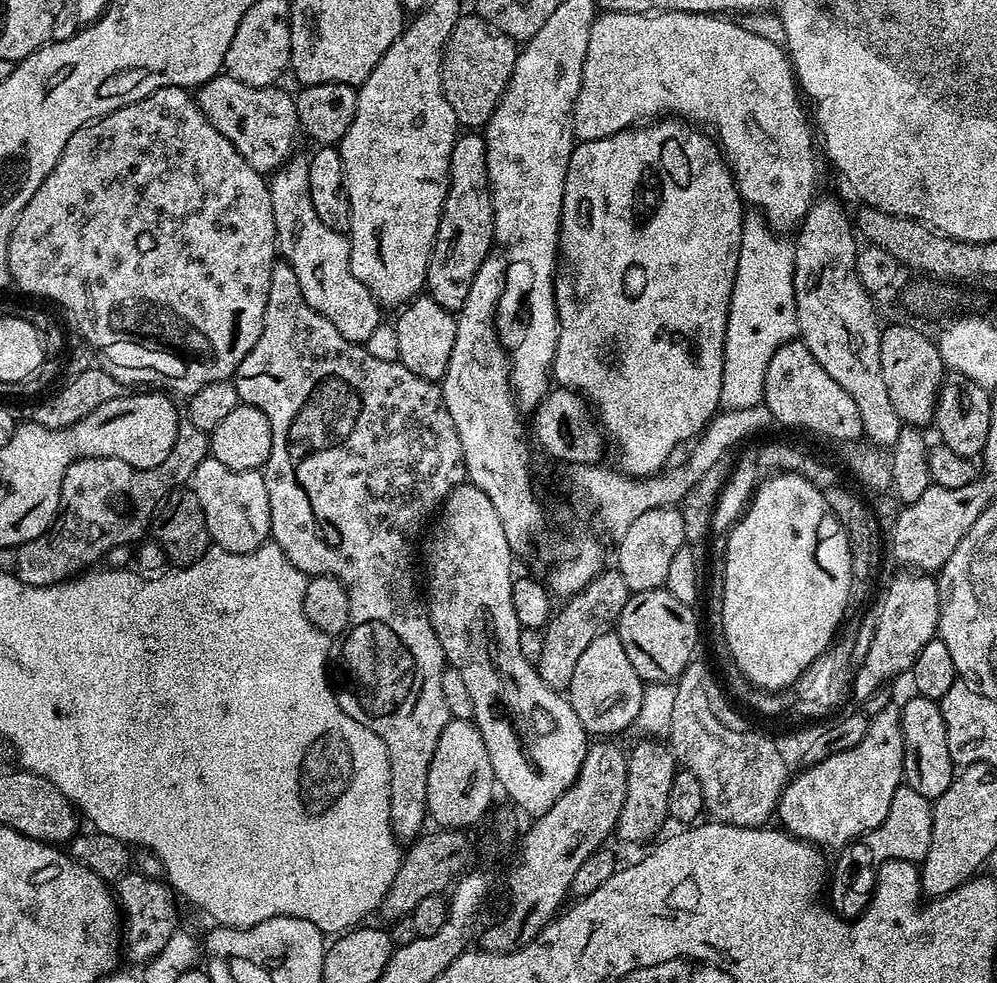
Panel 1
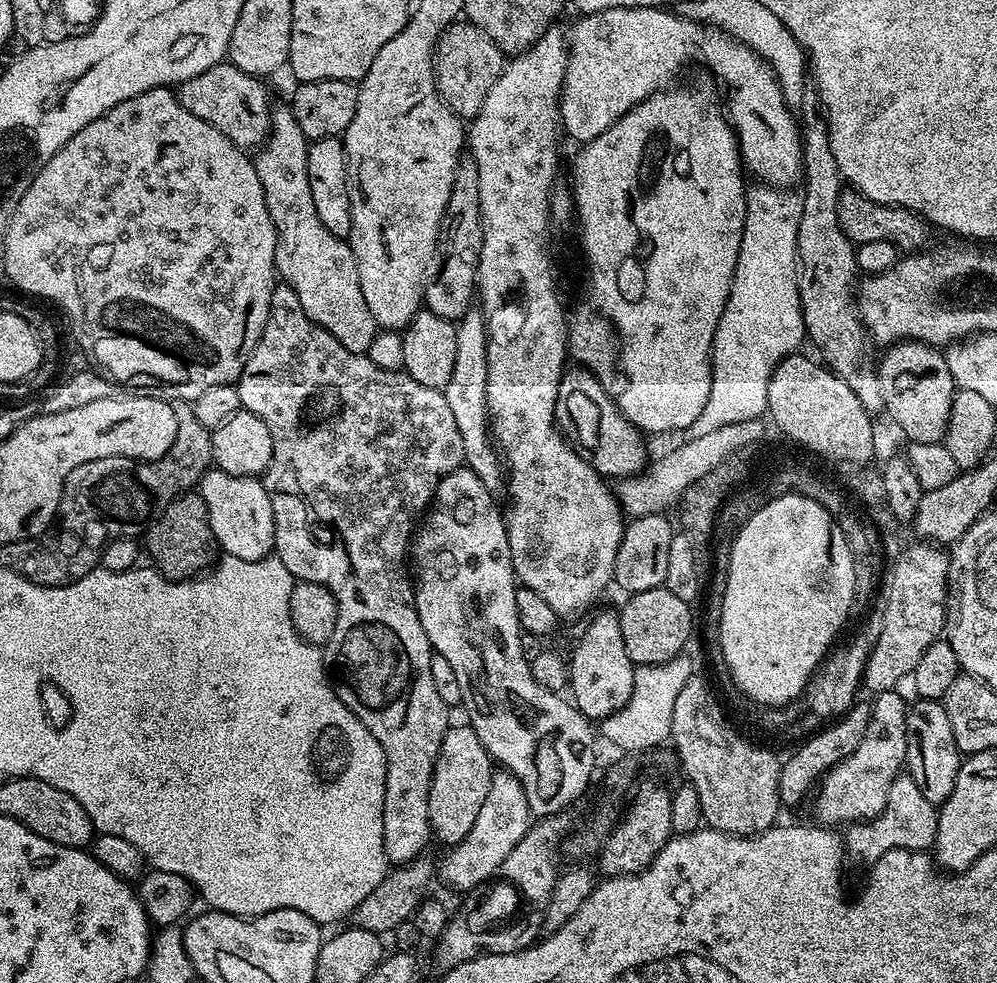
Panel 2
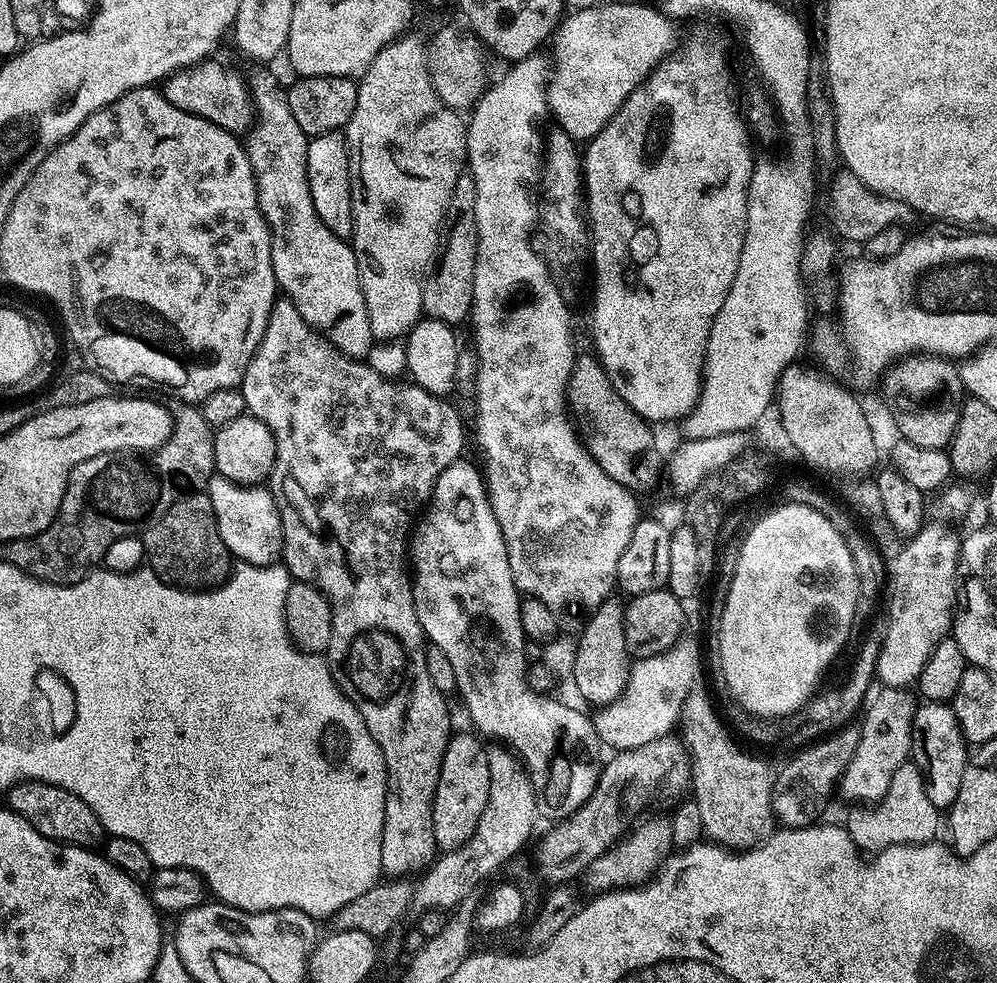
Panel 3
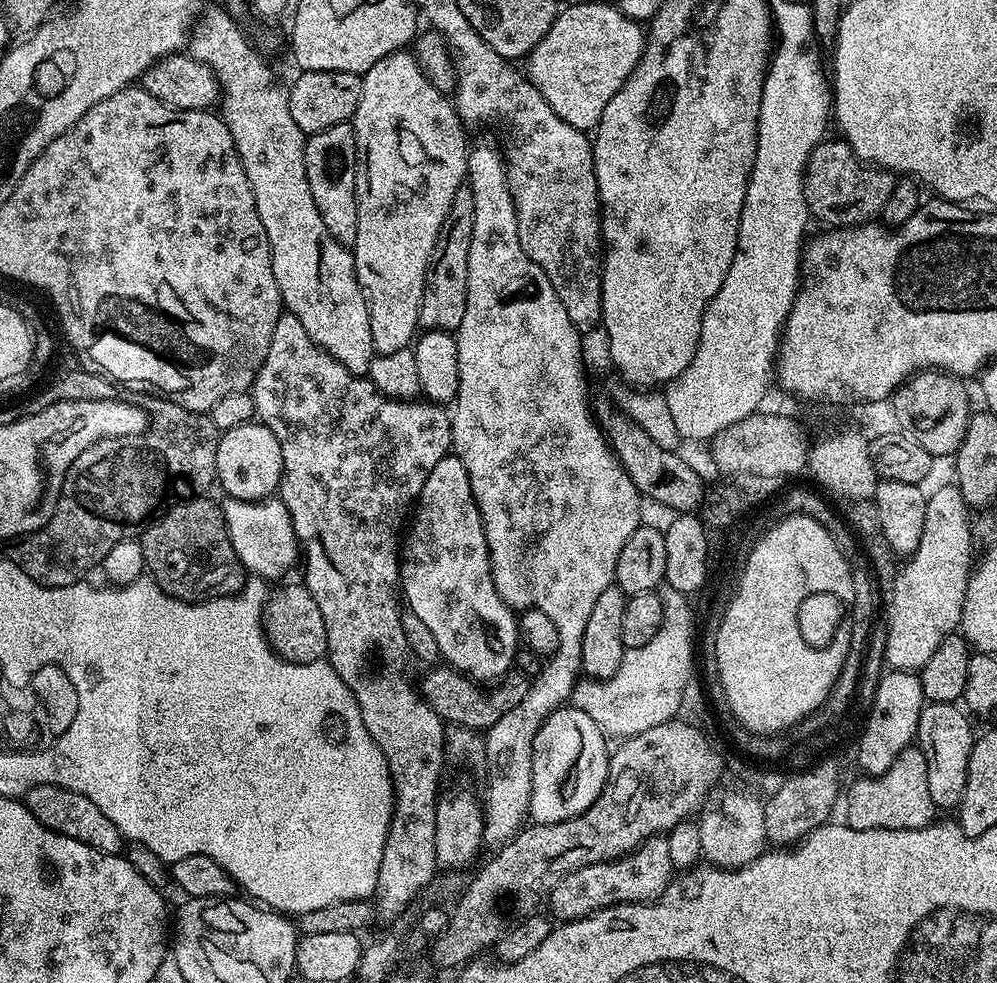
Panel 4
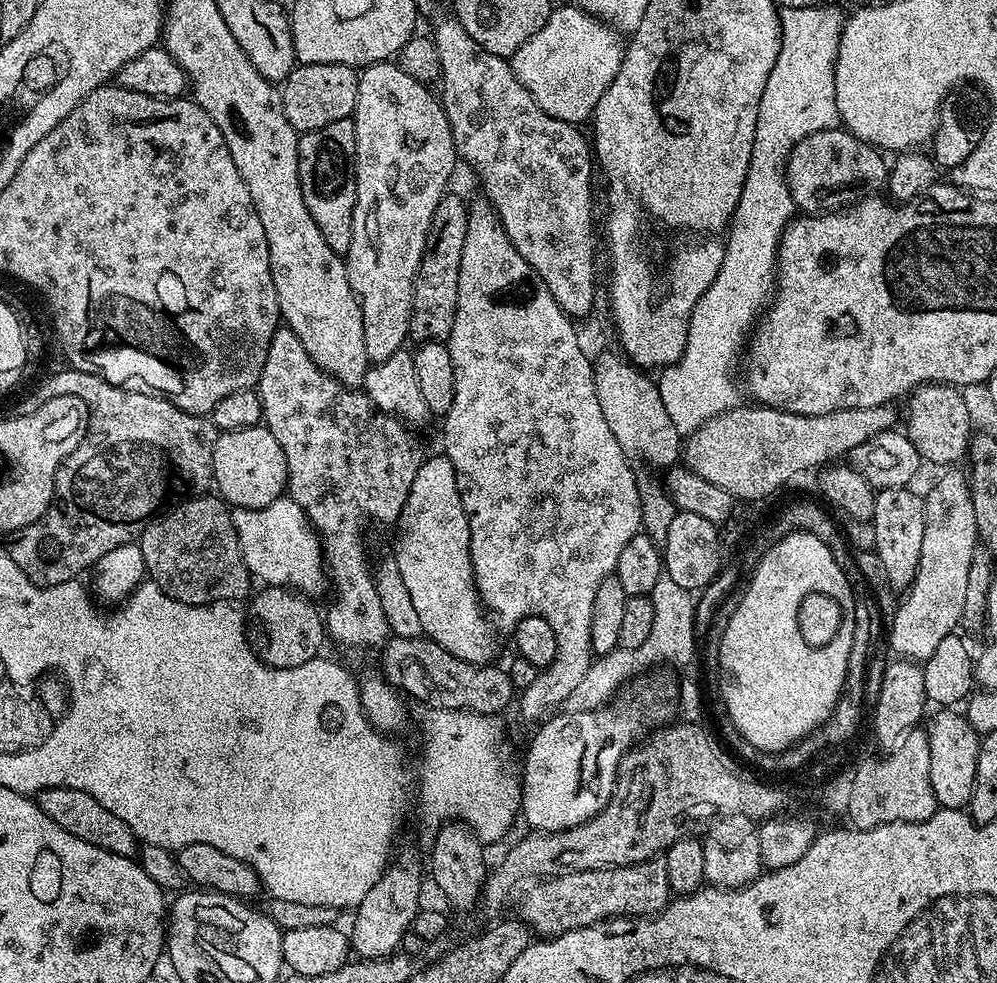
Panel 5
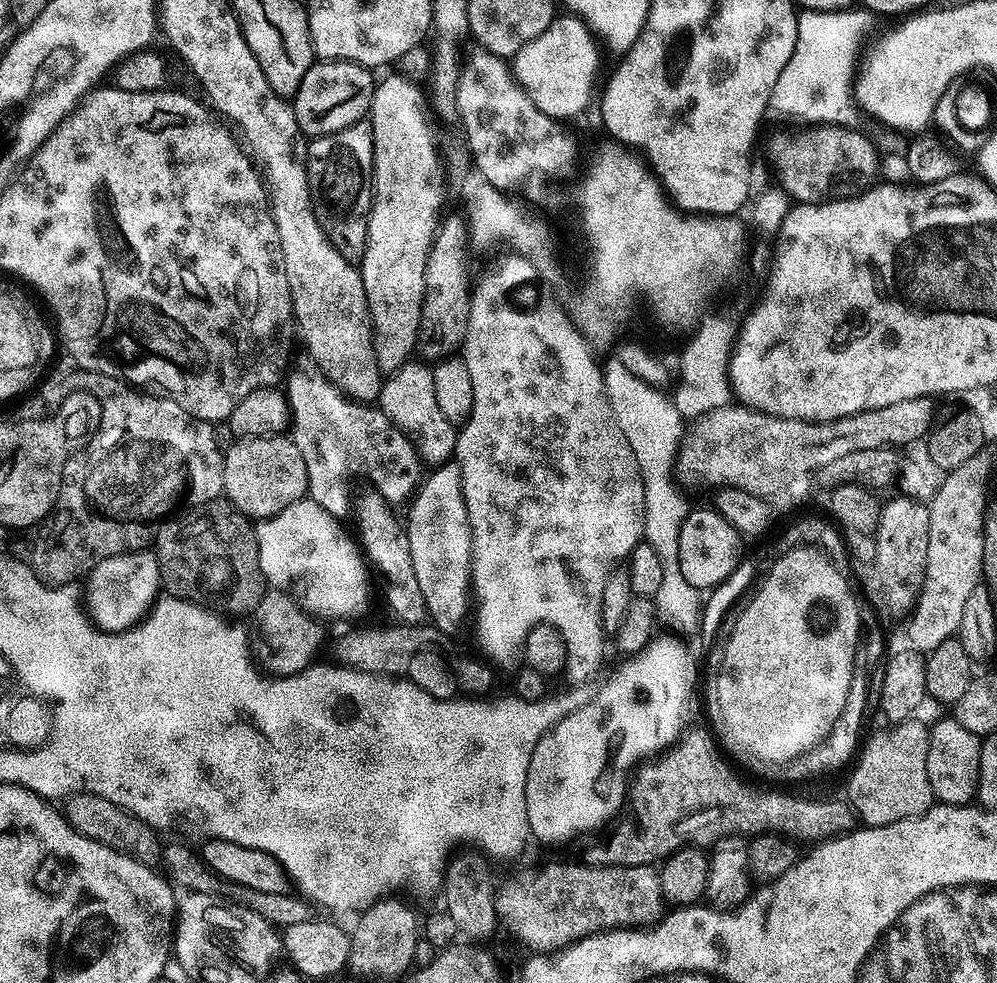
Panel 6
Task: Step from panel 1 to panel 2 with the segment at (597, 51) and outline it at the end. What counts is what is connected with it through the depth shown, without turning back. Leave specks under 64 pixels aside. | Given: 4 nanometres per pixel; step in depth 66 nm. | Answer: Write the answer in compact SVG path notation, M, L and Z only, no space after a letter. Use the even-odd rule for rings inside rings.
M611 8L610 10L602 10L601 12L589 12L579 17L580 21L576 24L576 29L570 32L570 51L568 53L568 65L566 66L566 74L564 75L564 84L560 87L560 119L562 128L565 133L569 132L574 139L579 142L587 142L598 138L598 134L602 134L610 126L614 126L614 122L618 122L618 118L622 118L632 107L645 100L646 97L652 95L653 92L659 92L669 83L668 79L679 70L683 64L688 64L692 60L692 56L697 56L702 63L708 64L708 68L728 87L728 104L726 103L726 115L732 125L732 131L735 132L737 141L740 145L740 158L749 173L757 172L761 176L761 181L774 186L790 186L795 179L799 179L804 163L804 145L800 134L800 125L797 117L794 115L793 109L784 100L784 95L780 89L780 83L776 75L772 73L772 68L763 60L758 53L752 48L737 40L735 36L721 32L720 29L711 26L701 26L695 20L687 20L685 16L676 15L675 11L665 10L664 8Z

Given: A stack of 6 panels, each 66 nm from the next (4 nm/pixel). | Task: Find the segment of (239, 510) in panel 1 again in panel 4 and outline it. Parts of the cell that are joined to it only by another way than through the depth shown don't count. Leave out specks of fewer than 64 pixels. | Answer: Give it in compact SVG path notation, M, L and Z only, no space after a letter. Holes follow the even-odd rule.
M279 498L266 500L223 501L224 521L230 534L230 542L238 554L241 564L253 577L273 582L284 576L298 564L298 545L292 529L292 519Z

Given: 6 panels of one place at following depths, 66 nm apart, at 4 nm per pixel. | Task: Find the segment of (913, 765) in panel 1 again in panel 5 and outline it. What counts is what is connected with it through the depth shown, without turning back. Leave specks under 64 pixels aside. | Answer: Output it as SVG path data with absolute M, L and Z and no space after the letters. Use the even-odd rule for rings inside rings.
M936 710L932 721L926 724L930 742L930 786L934 786L940 808L959 808L971 805L974 782L978 774L978 750L981 733L970 726L967 715L960 710Z

